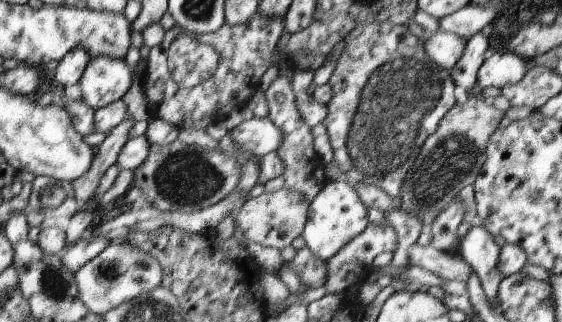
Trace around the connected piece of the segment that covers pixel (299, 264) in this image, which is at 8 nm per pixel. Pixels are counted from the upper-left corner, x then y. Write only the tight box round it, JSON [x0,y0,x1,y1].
[281,235,326,288]

